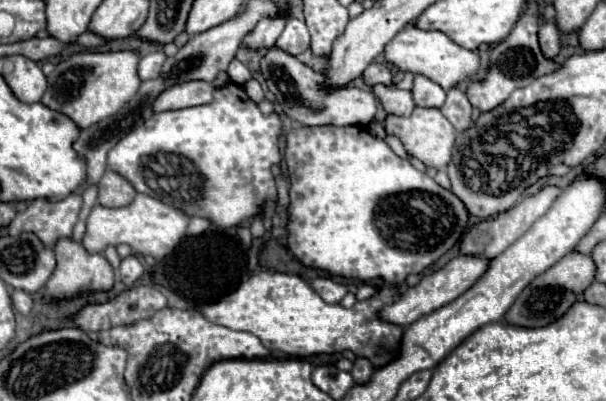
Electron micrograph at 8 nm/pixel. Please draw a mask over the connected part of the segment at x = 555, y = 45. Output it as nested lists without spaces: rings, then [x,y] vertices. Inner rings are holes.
[[[545,22],[539,28],[539,46],[547,58],[555,58],[561,50],[561,32],[555,22]]]

